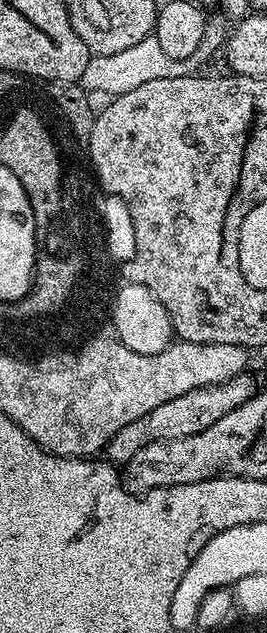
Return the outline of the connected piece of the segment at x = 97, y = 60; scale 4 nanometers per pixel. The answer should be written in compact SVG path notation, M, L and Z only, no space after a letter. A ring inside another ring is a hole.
M214 18L210 19L206 24L204 34L201 36L200 45L197 46L193 54L189 54L188 58L183 59L171 58L162 49L161 44L153 34L146 36L141 42L137 42L134 46L129 46L126 50L121 50L120 53L92 55L82 74L82 86L86 91L94 89L105 90L116 97L137 89L142 83L153 82L154 79L183 78L200 75L215 54L218 51L220 53L224 49L228 35L229 30L227 26L224 27Z

